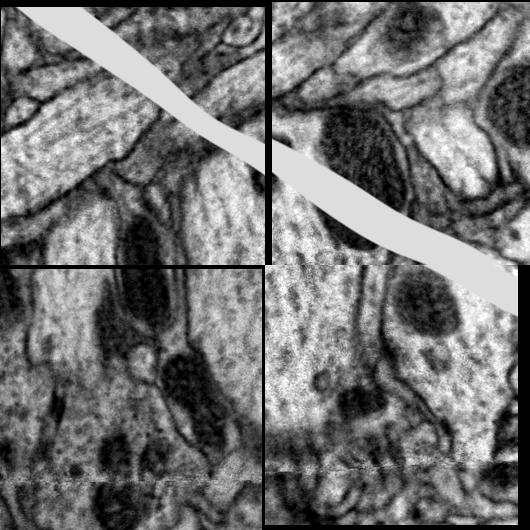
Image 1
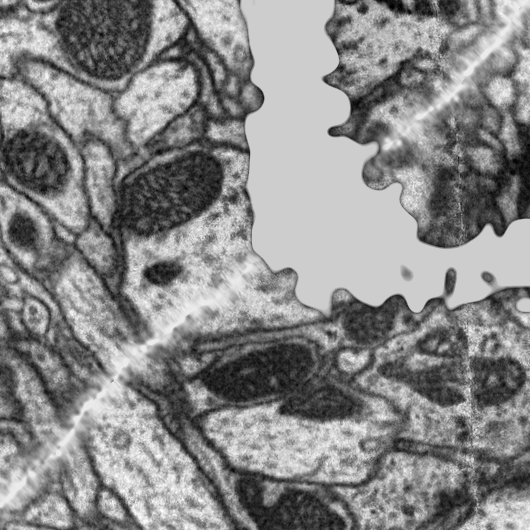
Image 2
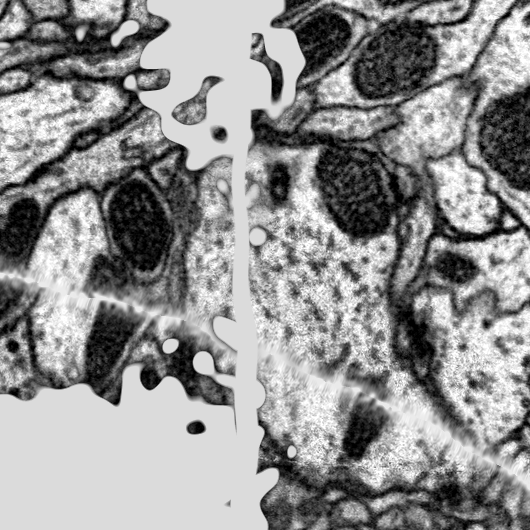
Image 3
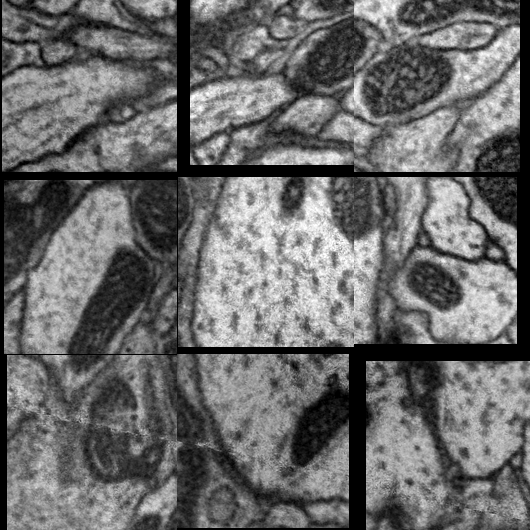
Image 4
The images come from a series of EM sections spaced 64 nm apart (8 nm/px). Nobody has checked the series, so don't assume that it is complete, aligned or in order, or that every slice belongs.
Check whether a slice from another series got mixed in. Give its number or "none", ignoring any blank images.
none

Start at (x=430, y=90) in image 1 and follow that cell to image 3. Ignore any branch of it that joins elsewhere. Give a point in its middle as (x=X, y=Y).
(x=336, y=123)

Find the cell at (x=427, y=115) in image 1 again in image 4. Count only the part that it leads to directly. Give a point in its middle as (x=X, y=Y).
(x=446, y=221)

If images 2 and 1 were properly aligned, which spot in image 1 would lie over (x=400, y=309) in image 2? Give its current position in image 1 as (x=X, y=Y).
(x=192, y=413)

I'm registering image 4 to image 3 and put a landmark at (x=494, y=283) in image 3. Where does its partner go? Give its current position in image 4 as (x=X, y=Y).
(x=473, y=307)

